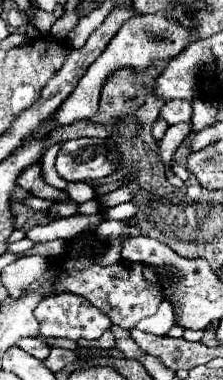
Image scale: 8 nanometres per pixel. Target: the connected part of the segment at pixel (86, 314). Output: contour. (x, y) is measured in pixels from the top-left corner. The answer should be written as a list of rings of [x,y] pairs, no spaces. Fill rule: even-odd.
[[[59,294],[47,296],[35,308],[35,316],[39,320],[39,334],[45,336],[65,336],[65,338],[99,338],[105,330],[111,328],[111,320],[99,308],[95,308],[87,298],[77,294]]]

